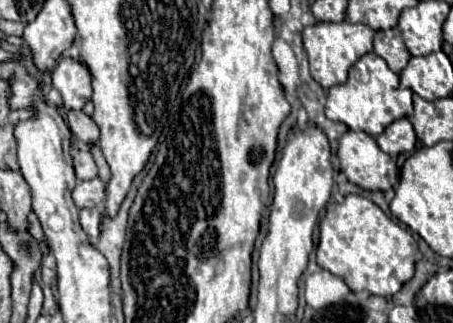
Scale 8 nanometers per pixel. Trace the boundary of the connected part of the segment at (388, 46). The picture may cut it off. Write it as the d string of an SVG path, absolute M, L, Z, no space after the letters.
M396 27L386 29L386 31L376 31L376 35L374 35L374 53L380 55L394 73L400 73L412 57L410 51L406 49L404 41L402 41L400 31Z

